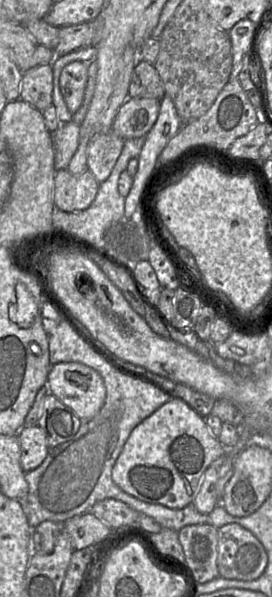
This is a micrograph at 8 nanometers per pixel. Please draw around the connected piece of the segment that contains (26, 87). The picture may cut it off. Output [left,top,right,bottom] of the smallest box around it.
[19,64,53,112]

